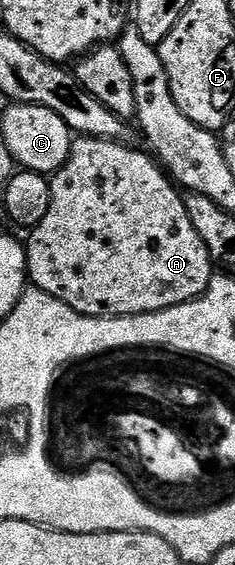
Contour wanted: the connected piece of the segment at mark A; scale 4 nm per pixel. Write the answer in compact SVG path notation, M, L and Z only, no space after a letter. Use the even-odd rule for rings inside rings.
M78 136L73 142L67 163L63 163L63 167L52 174L49 183L51 207L47 207L47 215L43 215L43 219L34 229L28 230L29 241L24 242L29 281L47 295L55 295L55 299L67 303L67 307L88 317L134 317L140 313L170 309L200 297L207 291L209 282L215 276L215 262L210 257L207 247L203 247L203 239L199 239L199 231L195 231L191 215L187 215L185 198L179 192L178 186L148 152L140 153L137 149L128 149L129 147L128 144L119 141L104 141L102 137Z

